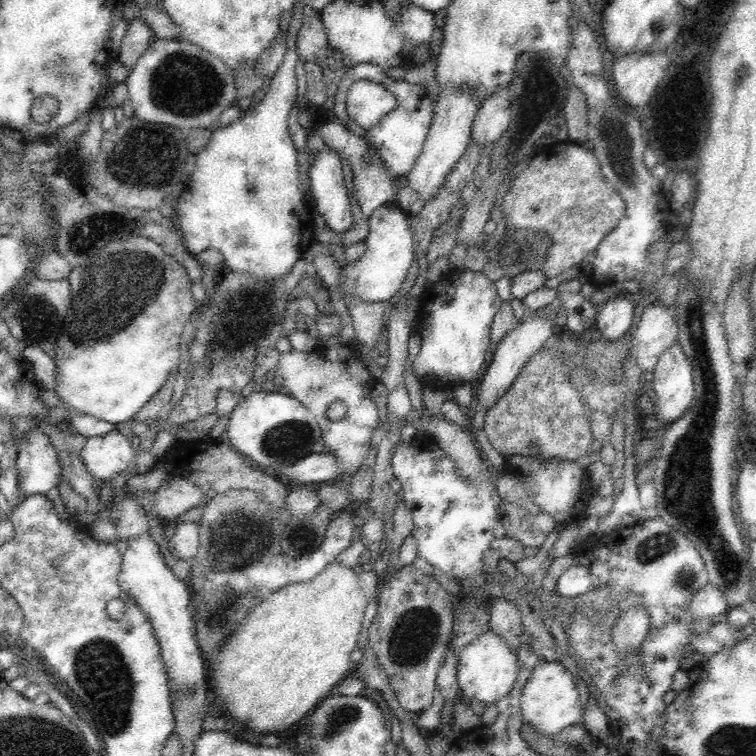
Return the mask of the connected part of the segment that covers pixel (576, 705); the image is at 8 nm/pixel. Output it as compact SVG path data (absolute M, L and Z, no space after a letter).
M539 657L520 696L519 707L523 722L532 725L542 735L558 734L563 728L576 724L583 713L583 705L578 700L577 685L573 671L566 664Z

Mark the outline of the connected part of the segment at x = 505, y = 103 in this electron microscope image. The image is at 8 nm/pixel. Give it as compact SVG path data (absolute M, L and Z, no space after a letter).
M508 88L498 90L484 101L474 115L471 142L483 148L496 143L510 124L510 92Z

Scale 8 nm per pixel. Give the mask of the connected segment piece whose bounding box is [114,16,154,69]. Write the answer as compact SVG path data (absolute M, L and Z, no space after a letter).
M135 17L127 22L127 31L123 36L118 55L115 55L114 59L122 62L126 68L132 69L153 37L150 25L142 17Z

